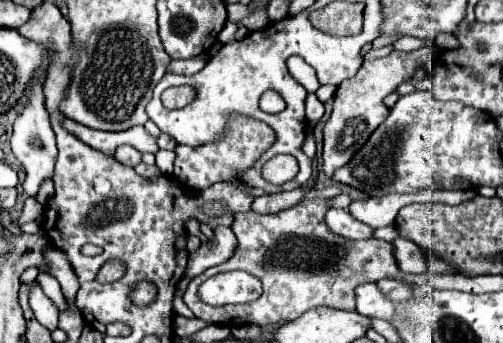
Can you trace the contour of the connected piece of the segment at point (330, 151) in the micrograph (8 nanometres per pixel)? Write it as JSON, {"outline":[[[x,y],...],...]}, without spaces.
{"outline":[[[436,46],[423,47],[412,52],[398,52],[392,50],[388,56],[384,58],[376,58],[376,60],[366,60],[360,70],[356,72],[356,76],[344,80],[336,94],[334,94],[334,110],[330,120],[324,126],[324,174],[328,178],[332,178],[332,174],[346,166],[352,156],[366,144],[366,140],[370,138],[370,134],[386,120],[390,108],[384,106],[384,98],[394,92],[402,82],[410,80],[414,70],[420,66],[427,65],[432,55],[438,57],[439,49]]]}

